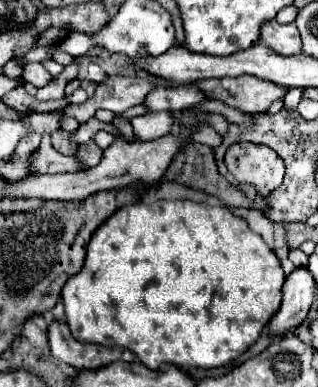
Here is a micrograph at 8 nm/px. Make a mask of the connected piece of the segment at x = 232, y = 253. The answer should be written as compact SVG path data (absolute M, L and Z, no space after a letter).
M162 200L156 204L144 204L134 202L122 206L116 214L112 214L92 236L88 244L88 254L84 268L66 282L62 288L62 302L66 310L66 324L72 332L72 336L80 342L90 344L102 344L102 346L120 346L128 348L138 356L138 360L156 370L164 362L172 362L180 368L218 368L224 366L238 356L242 356L260 336L262 328L268 324L268 320L278 312L280 300L282 300L282 284L284 284L284 270L280 266L280 260L272 252L272 248L262 240L260 234L252 232L246 224L246 220L234 216L230 208L226 206L210 206L200 204L192 200Z

